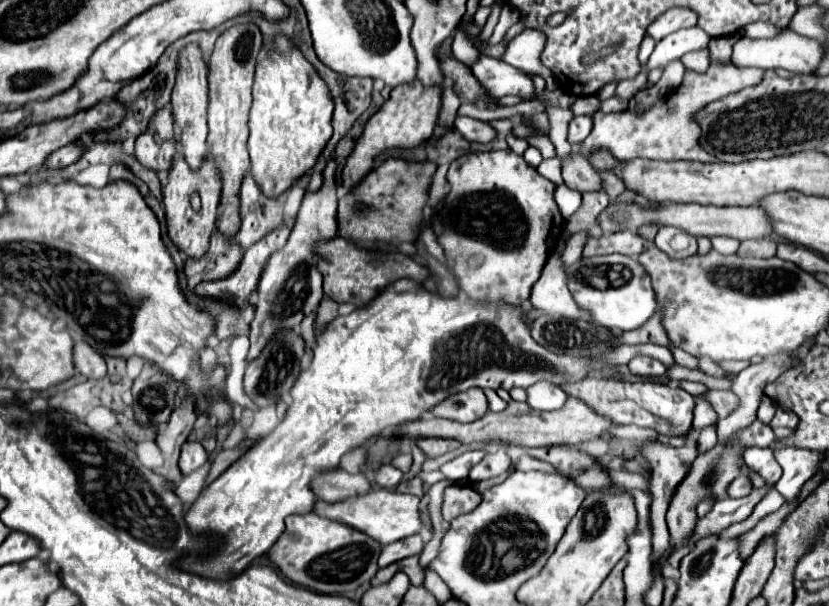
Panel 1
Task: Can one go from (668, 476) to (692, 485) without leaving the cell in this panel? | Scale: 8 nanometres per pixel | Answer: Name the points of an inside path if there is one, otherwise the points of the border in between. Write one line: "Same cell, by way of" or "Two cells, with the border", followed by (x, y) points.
Two cells, with the border (670, 535), (666, 523), (669, 502), (671, 502), (673, 497), (674, 489), (687, 477), (691, 464), (693, 464), (695, 458), (698, 458), (700, 453)

